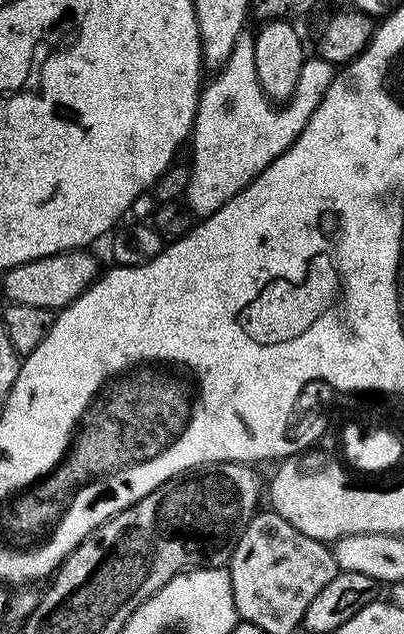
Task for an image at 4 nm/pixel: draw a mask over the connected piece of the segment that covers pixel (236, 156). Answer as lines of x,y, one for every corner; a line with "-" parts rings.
247,30
240,33
233,46
233,54
229,54
229,58
223,63
222,68
212,75
215,77
212,78
211,85
208,88
206,85
202,89
199,105
195,111
195,126
191,129
189,137
192,161
190,160
189,164
191,177
185,204
196,217
206,218
212,216
217,210
221,210
221,206
225,206
225,202
229,202
245,186
249,186
249,182
253,182
253,178
257,174
261,174
261,170
265,170
265,166
269,166
269,162
273,162
281,154
285,154
285,150
289,150
289,146
293,146
293,142
301,134
301,130
305,130
313,110
317,110
325,90
329,90
337,71
336,65
330,64
328,60
314,59
304,59
301,76
297,78
297,90
291,95
290,100
286,101
285,106
273,106
272,101
268,100
267,95
259,89
259,79
255,73
255,63
253,62
252,33

